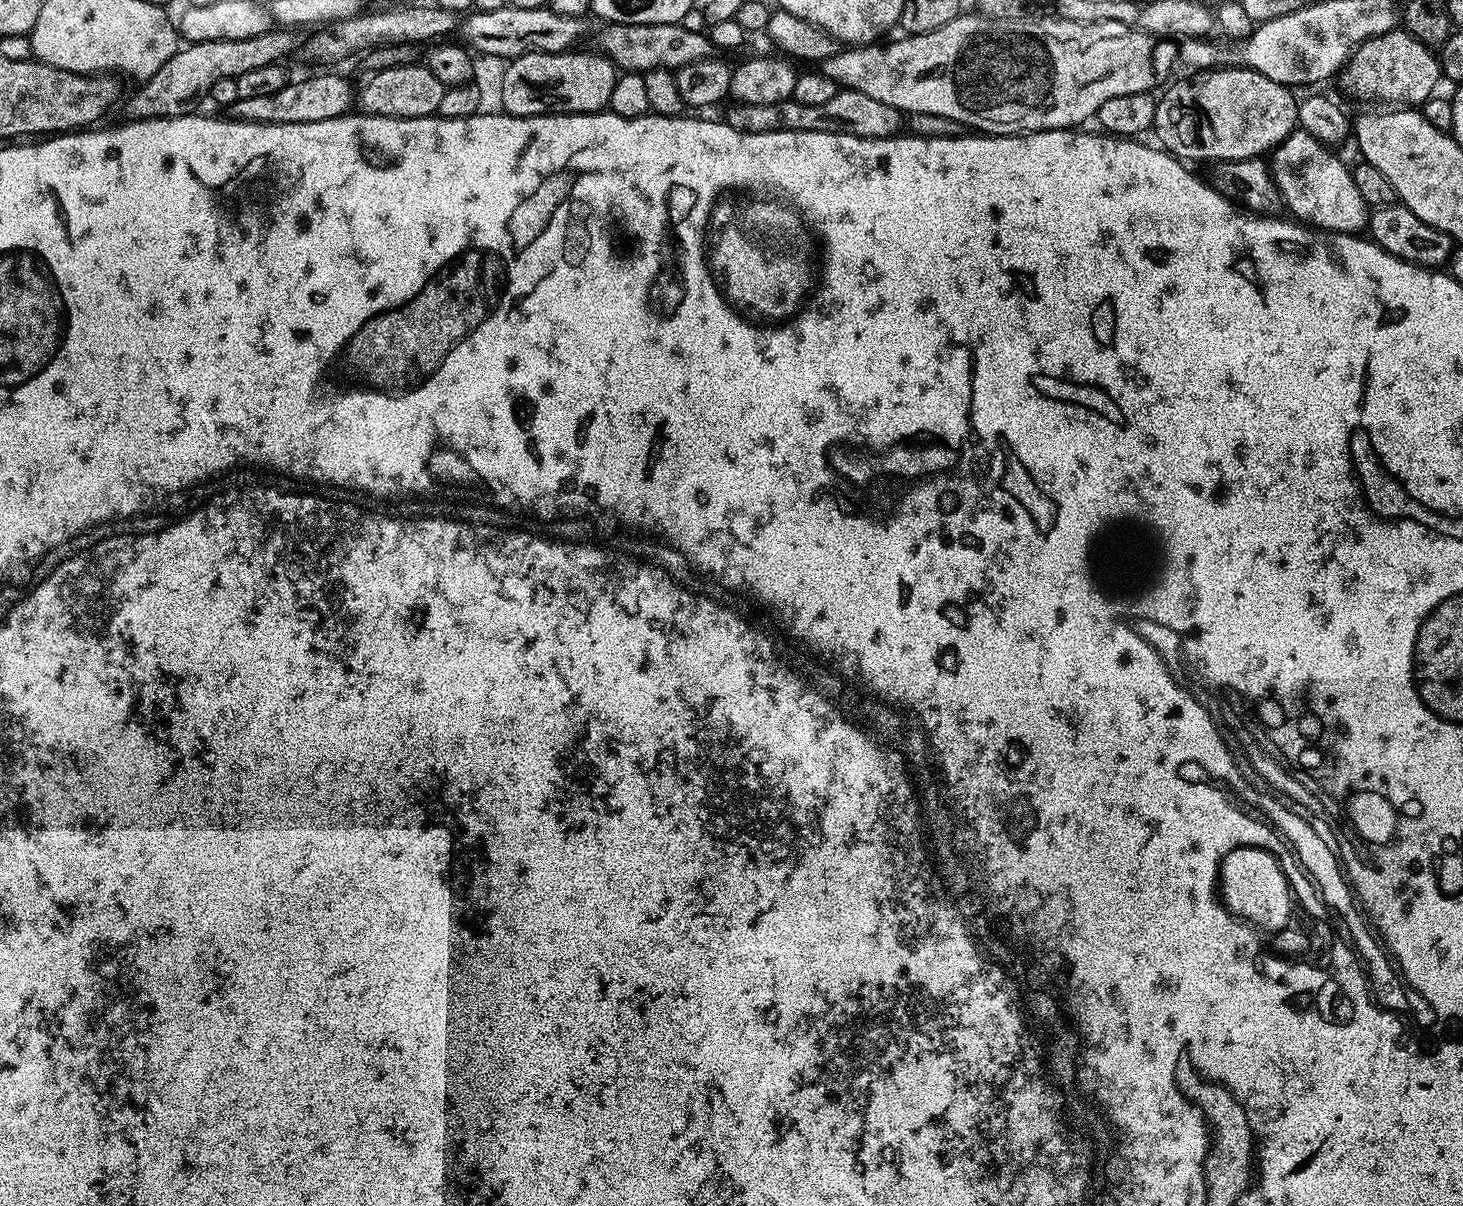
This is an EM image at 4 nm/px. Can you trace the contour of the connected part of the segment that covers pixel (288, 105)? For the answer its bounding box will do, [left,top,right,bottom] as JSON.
[230,70,354,124]

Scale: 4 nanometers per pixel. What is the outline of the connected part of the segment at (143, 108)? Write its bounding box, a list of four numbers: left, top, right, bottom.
[124,30,292,121]

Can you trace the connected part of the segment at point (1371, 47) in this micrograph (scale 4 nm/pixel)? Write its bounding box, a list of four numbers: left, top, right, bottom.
[1339,30,1442,106]

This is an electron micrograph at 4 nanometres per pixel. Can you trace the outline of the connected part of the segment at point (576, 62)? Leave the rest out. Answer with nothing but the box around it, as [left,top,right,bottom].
[500,50,618,116]

